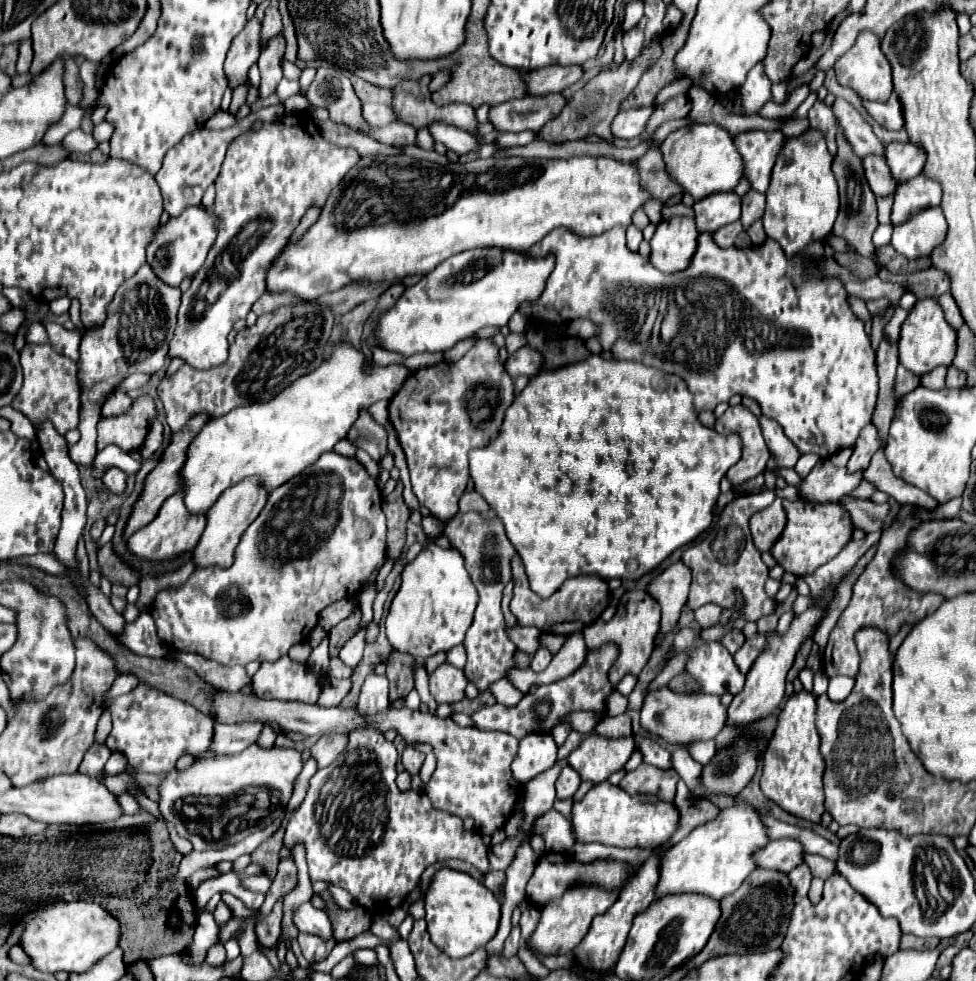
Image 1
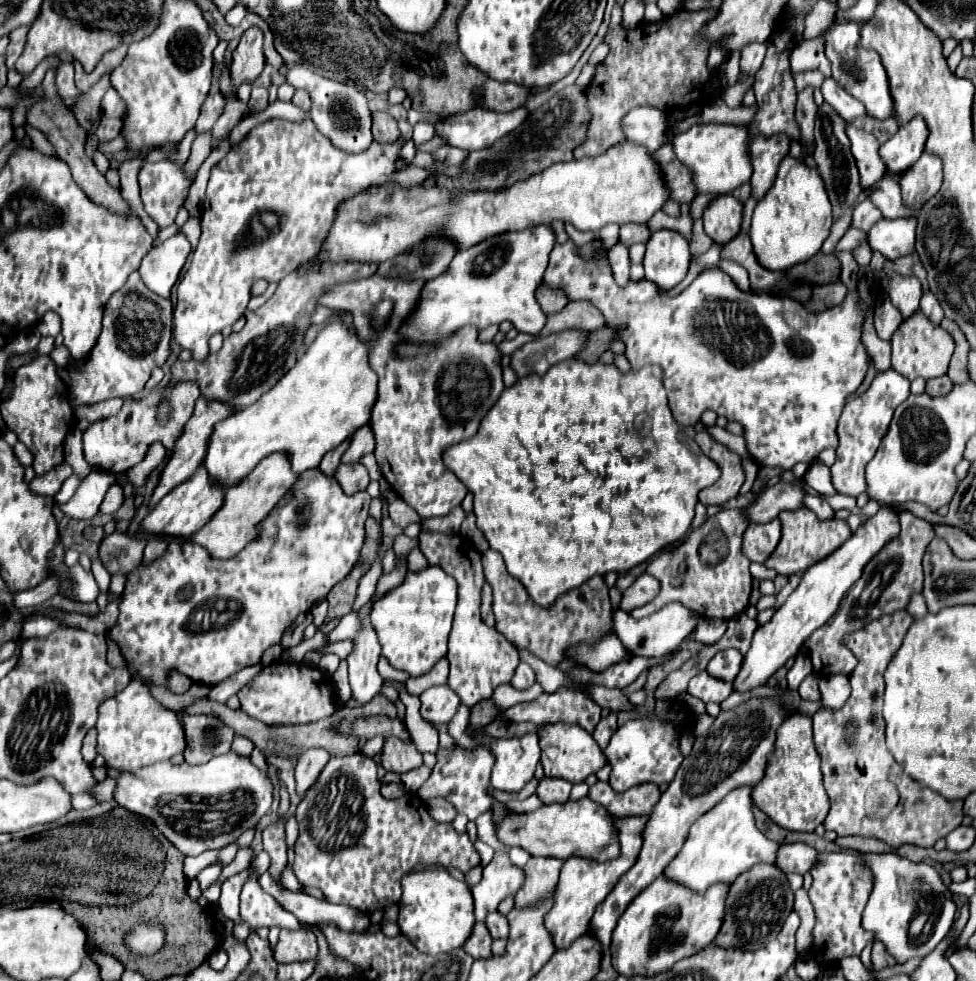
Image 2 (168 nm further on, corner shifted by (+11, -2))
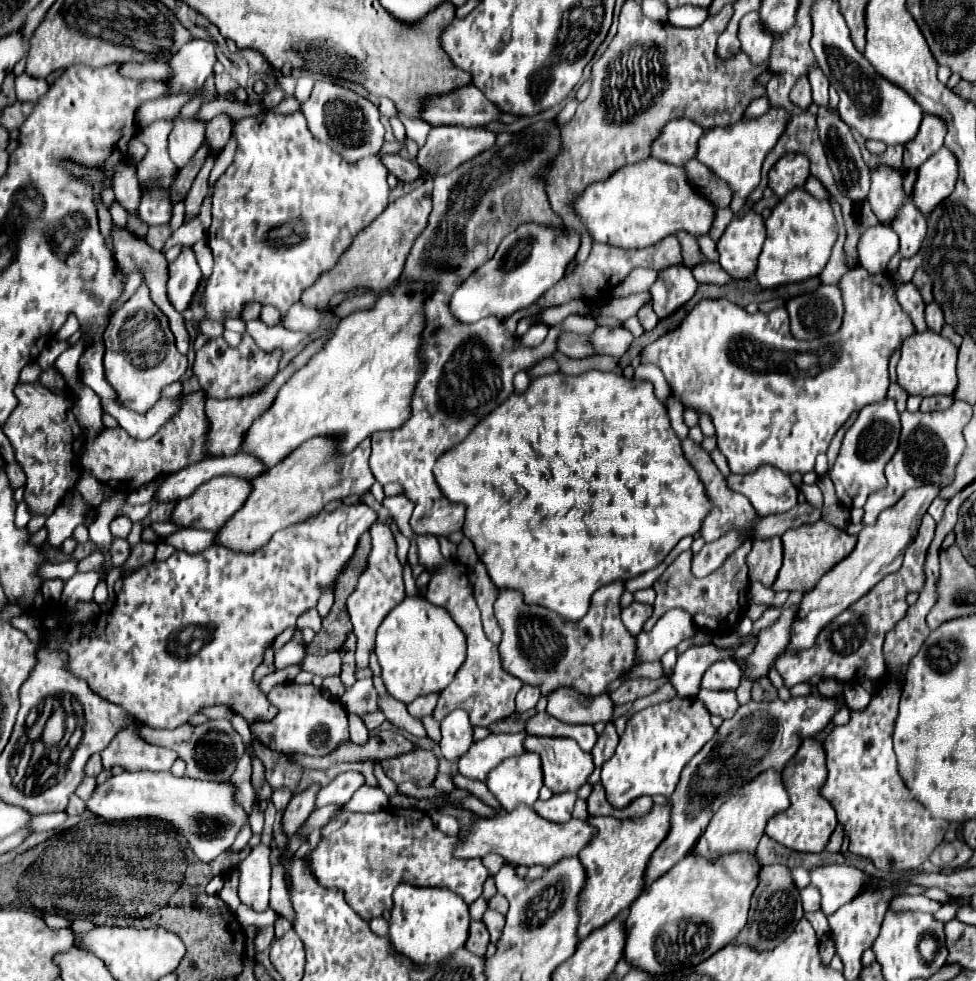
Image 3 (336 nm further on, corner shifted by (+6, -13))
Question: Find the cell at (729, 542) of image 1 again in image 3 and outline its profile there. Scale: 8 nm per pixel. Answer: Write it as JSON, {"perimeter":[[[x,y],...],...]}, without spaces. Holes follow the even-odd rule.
{"perimeter":[[[744,541],[714,573],[710,573],[704,579],[696,579],[690,575],[690,559],[692,551],[684,551],[676,557],[676,561],[664,571],[664,575],[654,583],[656,591],[656,603],[652,617],[644,623],[644,631],[650,631],[654,623],[670,609],[684,609],[692,615],[696,627],[708,629],[708,631],[726,631],[726,627],[736,625],[736,621],[744,615],[748,607],[748,567],[746,567],[746,555],[752,549],[752,541]]]}

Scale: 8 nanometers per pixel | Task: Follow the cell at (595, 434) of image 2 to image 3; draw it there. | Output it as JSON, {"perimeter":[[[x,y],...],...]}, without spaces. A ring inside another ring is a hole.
{"perimeter":[[[586,371],[580,375],[542,375],[530,381],[528,389],[524,393],[512,393],[502,407],[496,407],[490,415],[480,419],[476,427],[462,439],[456,447],[448,449],[434,467],[434,477],[438,481],[438,487],[442,489],[442,495],[452,501],[466,507],[466,519],[462,525],[464,537],[468,537],[480,557],[480,561],[486,565],[486,571],[496,587],[516,589],[524,595],[526,603],[536,603],[542,607],[548,607],[552,611],[558,611],[562,617],[570,621],[578,621],[588,613],[590,599],[596,589],[602,585],[608,585],[610,581],[628,581],[632,577],[638,577],[650,569],[654,569],[672,549],[674,545],[686,537],[700,531],[704,517],[710,513],[712,503],[706,499],[706,493],[702,491],[702,483],[698,483],[698,475],[694,475],[694,469],[690,463],[686,463],[686,457],[682,455],[680,439],[670,427],[670,419],[666,413],[666,407],[656,399],[654,387],[650,381],[628,381],[620,375],[606,373],[606,371]]]}

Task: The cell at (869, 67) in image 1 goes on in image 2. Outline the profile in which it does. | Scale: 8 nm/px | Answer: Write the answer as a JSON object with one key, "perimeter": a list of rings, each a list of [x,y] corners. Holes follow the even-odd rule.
{"perimeter":[[[859,22],[829,26],[829,30],[825,32],[825,56],[831,60],[833,80],[837,80],[841,88],[845,88],[857,100],[861,100],[871,118],[885,120],[887,116],[893,116],[893,98],[889,96],[889,82],[885,80],[885,68],[881,68],[877,52],[865,50],[861,46],[859,32],[861,32]]]}

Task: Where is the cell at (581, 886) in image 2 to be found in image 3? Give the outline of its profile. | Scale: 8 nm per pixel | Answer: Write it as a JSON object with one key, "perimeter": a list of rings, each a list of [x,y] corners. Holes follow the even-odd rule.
{"perimeter":[[[666,803],[666,805],[654,805],[642,817],[630,817],[630,819],[588,817],[586,819],[592,827],[596,827],[596,833],[590,839],[590,843],[578,853],[588,875],[586,887],[580,895],[578,939],[588,937],[594,929],[606,925],[620,913],[626,913],[630,903],[642,893],[648,861],[670,831],[670,809],[672,805]]]}

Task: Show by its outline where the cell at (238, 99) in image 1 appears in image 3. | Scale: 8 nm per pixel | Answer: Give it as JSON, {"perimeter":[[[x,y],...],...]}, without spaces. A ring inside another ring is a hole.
{"perimeter":[[[168,225],[152,226],[146,233],[146,243],[154,249],[154,251],[160,251],[166,243],[166,239],[170,237],[170,227]]]}

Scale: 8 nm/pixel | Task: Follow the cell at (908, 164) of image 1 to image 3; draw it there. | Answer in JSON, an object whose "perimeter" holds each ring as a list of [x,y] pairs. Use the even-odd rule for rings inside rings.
{"perimeter":[[[924,115],[918,135],[906,143],[904,165],[906,169],[918,169],[930,155],[934,155],[946,137],[946,121],[936,115]]]}

